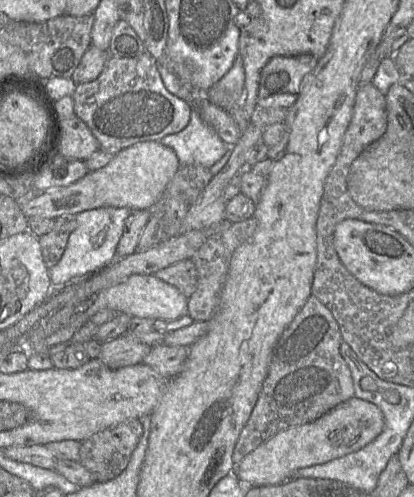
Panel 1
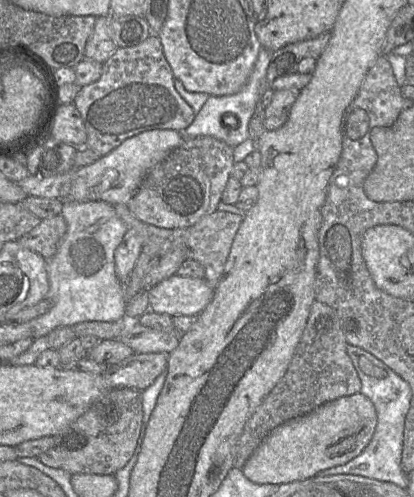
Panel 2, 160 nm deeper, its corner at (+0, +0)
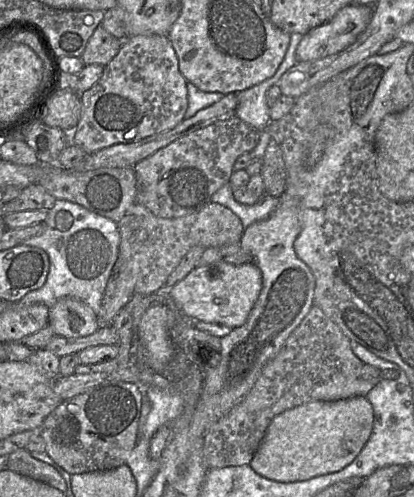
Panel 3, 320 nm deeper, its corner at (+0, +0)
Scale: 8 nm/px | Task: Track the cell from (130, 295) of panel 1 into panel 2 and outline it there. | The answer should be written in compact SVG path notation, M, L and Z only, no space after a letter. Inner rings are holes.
M173 275L149 289L149 311L172 317L199 315L211 301L214 289L204 278Z

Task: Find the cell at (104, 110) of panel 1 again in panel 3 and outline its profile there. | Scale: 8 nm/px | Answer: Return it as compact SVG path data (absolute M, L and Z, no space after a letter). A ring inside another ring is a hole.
M150 34L150 35L137 35L134 37L128 37L121 40L122 45L117 55L103 68L103 73L99 80L88 90L80 95L81 101L81 116L76 128L69 134L69 145L76 145L82 148L87 153L94 153L103 148L107 148L117 144L131 144L141 141L147 137L151 137L167 130L170 130L177 126L184 120L184 115L188 108L187 97L187 80L181 74L179 70L179 63L176 52L171 44L167 35Z

